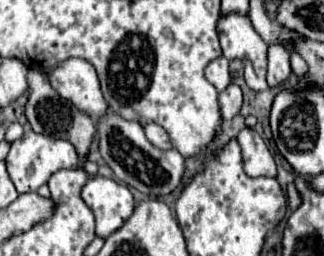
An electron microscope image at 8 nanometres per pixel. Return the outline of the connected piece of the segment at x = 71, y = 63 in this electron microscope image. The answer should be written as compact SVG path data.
M69 59L63 65L47 73L51 87L81 113L91 119L101 119L107 111L107 103L99 89L99 79L91 63L85 59Z

